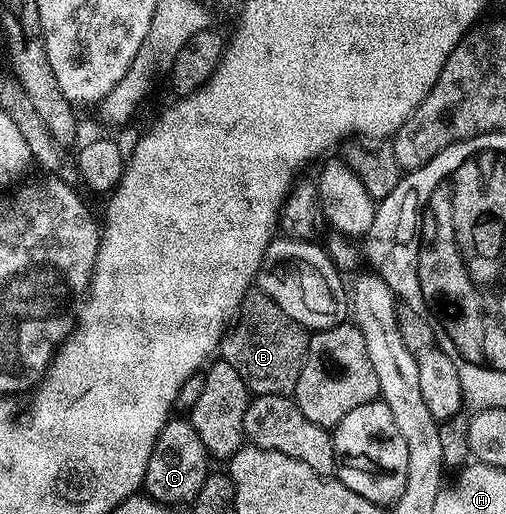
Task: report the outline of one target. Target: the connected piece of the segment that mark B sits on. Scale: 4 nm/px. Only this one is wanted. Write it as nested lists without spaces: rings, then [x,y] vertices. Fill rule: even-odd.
[[[252,291],[243,296],[233,327],[223,335],[221,357],[237,371],[237,375],[241,375],[252,394],[291,395],[301,375],[308,340],[308,330],[289,319],[289,315],[285,315],[269,295]]]

